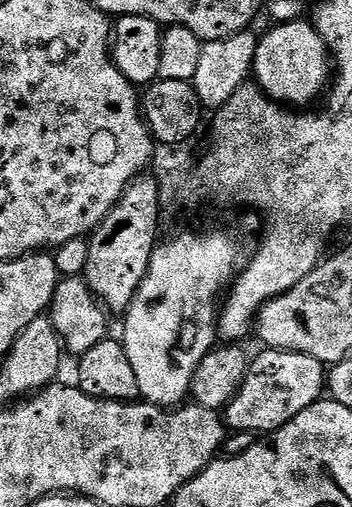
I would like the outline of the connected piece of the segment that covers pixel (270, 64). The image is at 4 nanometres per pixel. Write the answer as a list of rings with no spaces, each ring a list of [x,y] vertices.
[[[303,18],[292,20],[290,23],[276,23],[263,36],[259,36],[252,62],[252,75],[255,86],[270,99],[275,99],[277,103],[283,103],[293,109],[304,109],[316,98],[325,94],[330,83],[330,56],[328,46],[322,41],[322,37],[316,32],[315,26],[311,22],[304,23]]]

